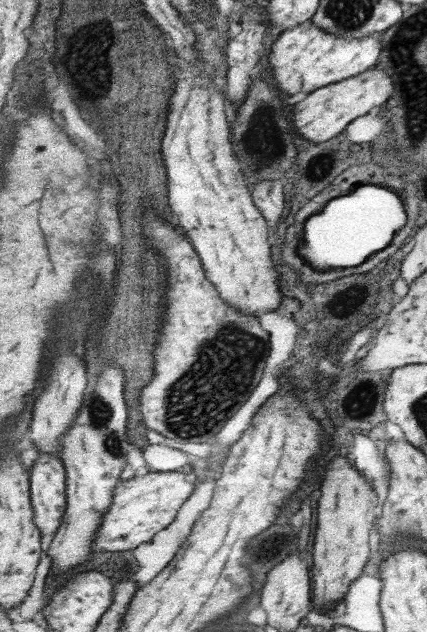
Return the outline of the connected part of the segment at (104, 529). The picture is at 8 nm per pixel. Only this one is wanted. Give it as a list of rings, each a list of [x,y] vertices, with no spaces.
[[[154,471],[138,476],[117,486],[115,502],[102,520],[103,524],[94,540],[94,550],[127,551],[138,548],[144,542],[152,542],[154,534],[166,530],[176,518],[184,502],[192,496],[196,483],[182,471]]]

